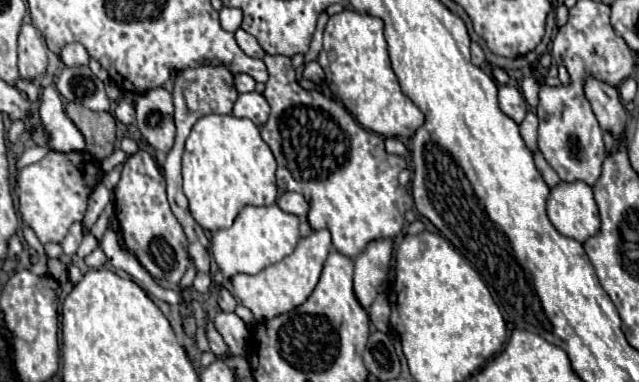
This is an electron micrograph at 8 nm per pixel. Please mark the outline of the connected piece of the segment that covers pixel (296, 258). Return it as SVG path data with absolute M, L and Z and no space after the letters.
M313 230L307 238L301 238L295 252L283 258L281 262L271 264L269 268L261 270L255 276L243 276L243 274L233 276L231 278L232 293L239 303L253 312L257 322L271 320L279 314L291 312L293 308L297 308L311 296L321 276L321 268L329 250L331 250L331 234L327 230Z

